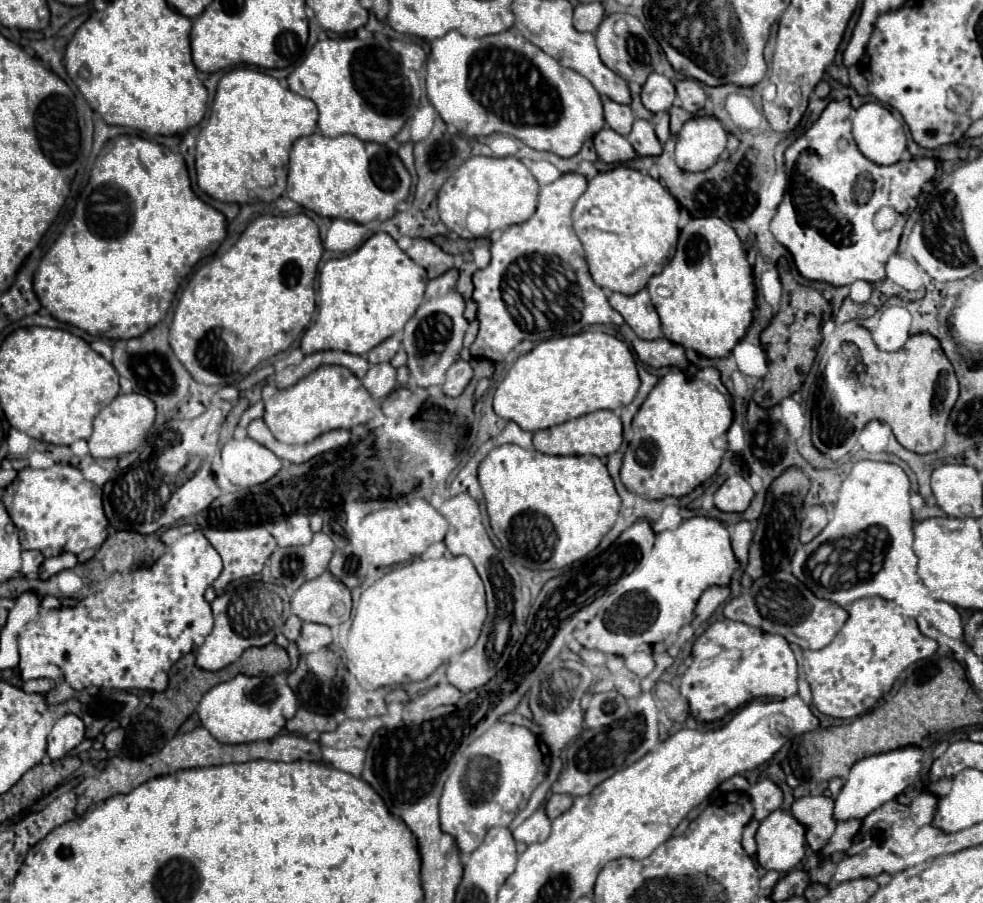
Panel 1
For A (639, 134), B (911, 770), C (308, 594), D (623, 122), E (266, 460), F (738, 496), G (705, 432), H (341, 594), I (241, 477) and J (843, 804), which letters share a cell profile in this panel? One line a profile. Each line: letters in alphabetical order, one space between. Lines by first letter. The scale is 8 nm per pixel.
A
B J
C H
D
E I
F
G

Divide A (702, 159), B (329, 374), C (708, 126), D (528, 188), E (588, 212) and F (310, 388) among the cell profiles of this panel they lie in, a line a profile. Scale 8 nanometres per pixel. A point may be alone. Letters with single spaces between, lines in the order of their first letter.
A C
B F
D
E

